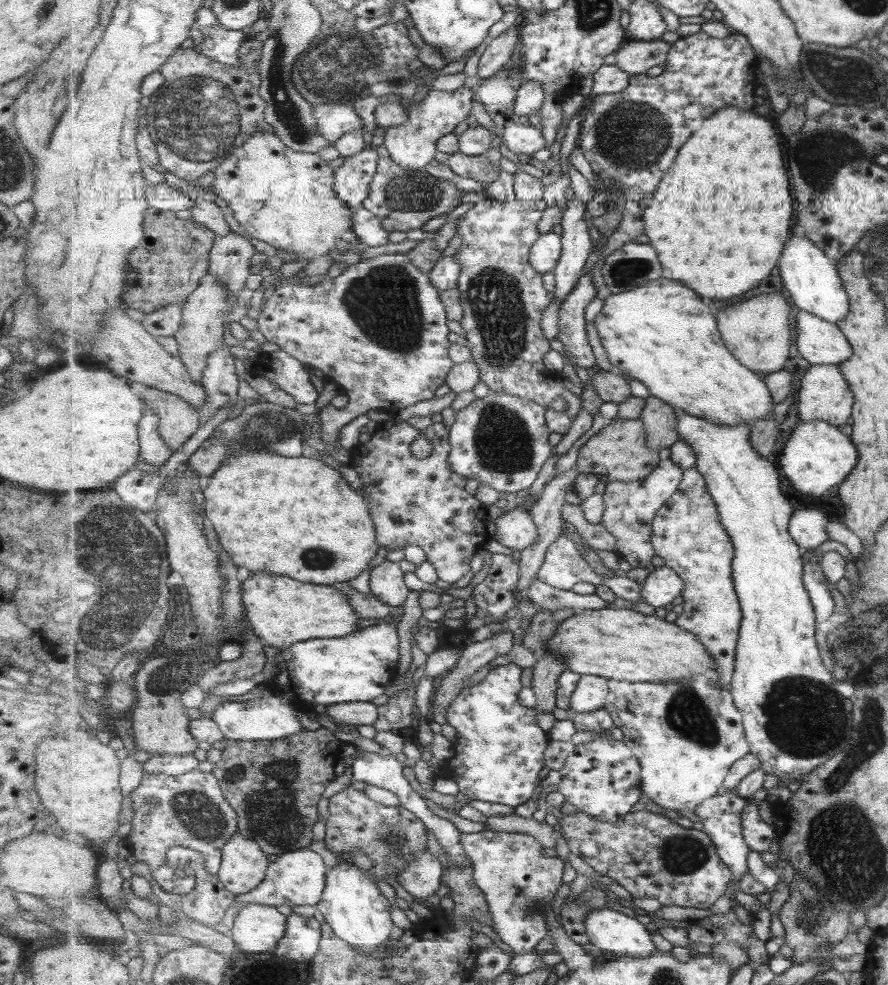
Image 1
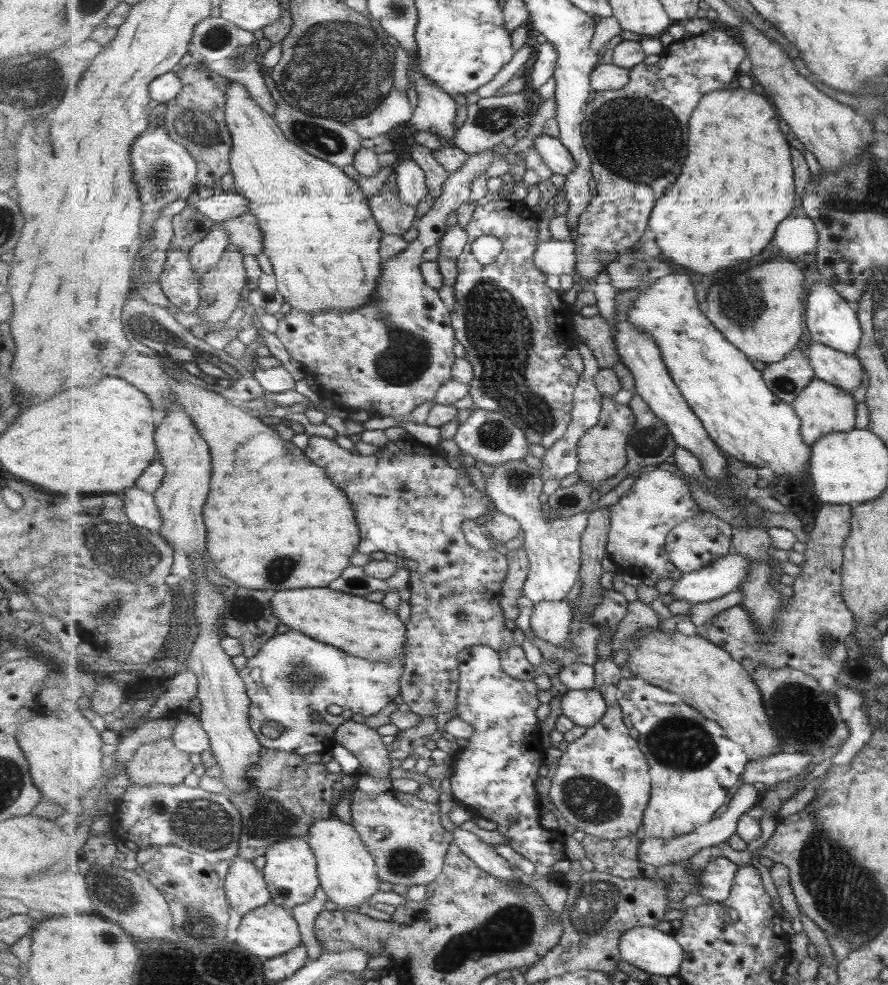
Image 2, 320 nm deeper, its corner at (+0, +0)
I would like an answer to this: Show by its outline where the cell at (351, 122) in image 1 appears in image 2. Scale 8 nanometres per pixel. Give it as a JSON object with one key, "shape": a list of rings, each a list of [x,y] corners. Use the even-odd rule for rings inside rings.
{"shape":[[[393,87],[379,108],[366,118],[353,121],[351,127],[363,138],[381,140],[391,130],[398,130],[410,123],[413,117],[413,106],[407,98],[407,92]]]}

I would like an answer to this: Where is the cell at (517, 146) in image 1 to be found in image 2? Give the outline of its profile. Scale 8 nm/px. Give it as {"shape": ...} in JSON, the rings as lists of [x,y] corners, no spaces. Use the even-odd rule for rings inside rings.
{"shape":[[[541,133],[534,141],[534,147],[549,165],[555,174],[569,176],[576,171],[576,164],[571,152],[562,144],[559,137]]]}

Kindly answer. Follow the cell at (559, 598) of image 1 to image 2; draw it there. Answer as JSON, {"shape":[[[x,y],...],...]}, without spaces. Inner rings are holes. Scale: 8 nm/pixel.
{"shape":[[[546,601],[534,606],[530,625],[539,639],[555,647],[565,647],[565,643],[572,639],[572,622],[575,616],[569,601]]]}

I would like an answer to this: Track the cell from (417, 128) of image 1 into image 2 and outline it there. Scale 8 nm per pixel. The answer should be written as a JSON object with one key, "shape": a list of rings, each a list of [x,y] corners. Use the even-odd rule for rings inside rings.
{"shape":[[[410,158],[397,164],[396,182],[398,193],[403,202],[409,206],[421,204],[430,194],[428,189],[426,171]]]}

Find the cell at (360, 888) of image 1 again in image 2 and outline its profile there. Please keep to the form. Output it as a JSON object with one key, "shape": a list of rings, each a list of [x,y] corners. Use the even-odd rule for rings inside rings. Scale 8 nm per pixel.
{"shape":[[[333,815],[327,820],[315,821],[307,840],[318,859],[321,887],[325,889],[330,900],[340,909],[347,908],[345,911],[353,911],[353,908],[364,911],[366,902],[380,891],[381,880],[375,858],[360,832],[352,823],[347,824]]]}

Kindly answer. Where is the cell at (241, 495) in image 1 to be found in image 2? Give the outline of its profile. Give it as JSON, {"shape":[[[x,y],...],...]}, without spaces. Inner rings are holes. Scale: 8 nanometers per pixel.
{"shape":[[[175,380],[175,400],[191,415],[194,423],[198,426],[203,438],[210,443],[212,465],[214,466],[214,473],[212,474],[211,483],[211,498],[207,498],[207,506],[203,508],[203,516],[207,518],[207,556],[213,558],[213,562],[217,564],[219,572],[231,580],[235,580],[237,585],[244,588],[251,588],[251,590],[272,590],[281,592],[283,590],[296,589],[311,589],[311,588],[328,588],[337,578],[341,578],[343,570],[351,565],[351,556],[358,552],[362,535],[358,519],[355,516],[355,509],[350,498],[347,498],[346,491],[337,488],[334,480],[331,480],[330,475],[315,466],[315,463],[306,455],[304,450],[301,450],[292,440],[283,440],[281,434],[276,429],[271,428],[269,421],[265,421],[251,412],[247,412],[241,406],[231,402],[223,395],[217,394],[213,390],[207,390],[196,384],[191,384],[190,380]]]}

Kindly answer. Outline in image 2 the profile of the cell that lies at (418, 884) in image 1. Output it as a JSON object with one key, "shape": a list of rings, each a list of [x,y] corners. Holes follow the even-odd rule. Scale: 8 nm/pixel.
{"shape":[[[353,786],[352,825],[360,832],[374,856],[381,882],[423,886],[434,883],[446,866],[446,857],[454,842],[454,833],[443,829],[439,803],[421,800],[415,794],[391,788],[377,796],[365,794]]]}

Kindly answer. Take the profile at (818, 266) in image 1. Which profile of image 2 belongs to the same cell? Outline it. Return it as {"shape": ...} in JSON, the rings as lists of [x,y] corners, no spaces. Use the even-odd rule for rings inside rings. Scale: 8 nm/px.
{"shape":[[[825,280],[810,288],[807,299],[807,324],[811,341],[822,342],[835,350],[841,350],[847,354],[857,354],[862,344],[863,329],[860,323],[858,311],[855,312],[846,298],[843,298],[833,286],[829,286]]]}

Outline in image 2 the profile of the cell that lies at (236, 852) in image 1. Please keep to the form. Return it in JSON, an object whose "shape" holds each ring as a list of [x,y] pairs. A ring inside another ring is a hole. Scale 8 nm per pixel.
{"shape":[[[241,857],[233,860],[226,880],[226,893],[232,908],[241,917],[272,900],[264,873],[259,872],[251,860]]]}

